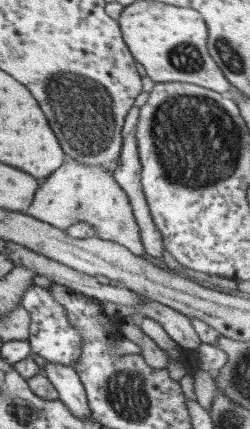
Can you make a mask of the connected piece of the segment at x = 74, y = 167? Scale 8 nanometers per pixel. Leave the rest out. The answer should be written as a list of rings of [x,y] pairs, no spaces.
[[[66,158],[61,166],[40,184],[24,213],[62,231],[75,223],[86,222],[96,230],[97,237],[116,242],[129,250],[130,254],[142,257],[145,250],[130,202],[121,187],[114,181],[112,173],[106,169],[103,165],[87,166]]]

